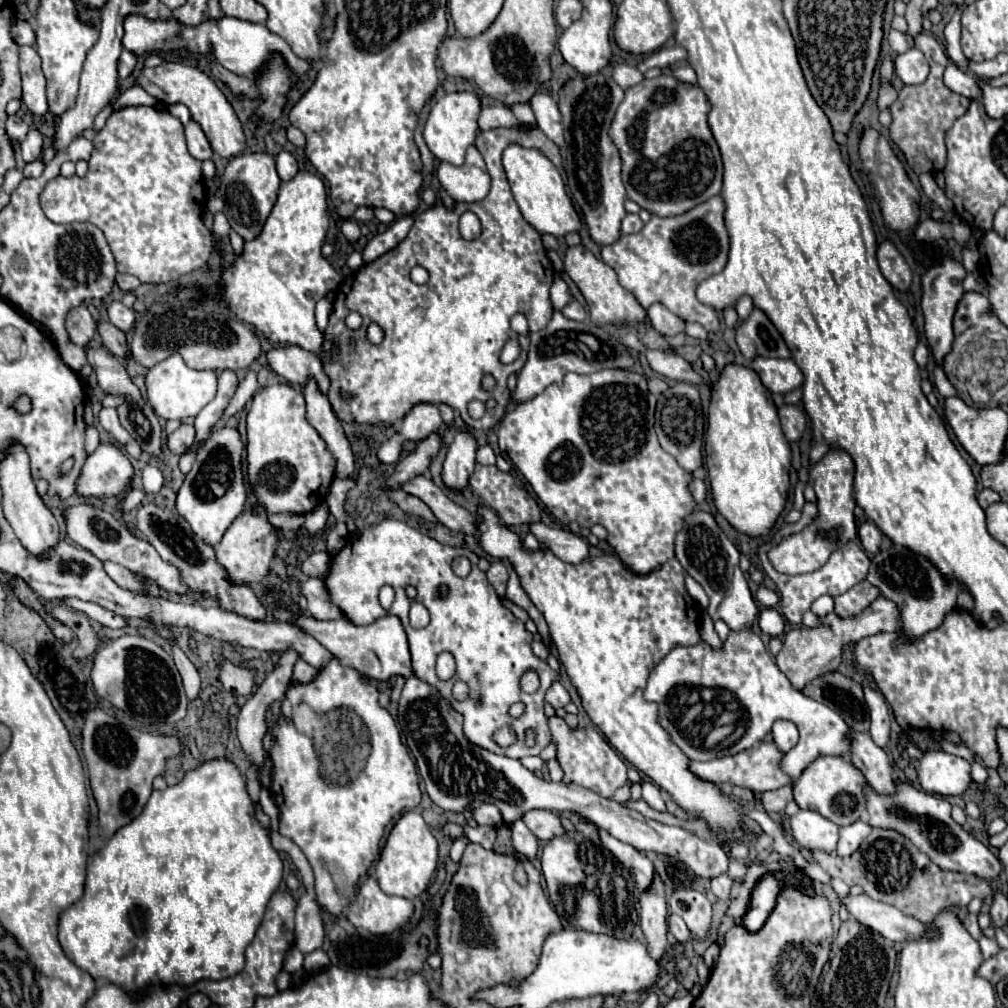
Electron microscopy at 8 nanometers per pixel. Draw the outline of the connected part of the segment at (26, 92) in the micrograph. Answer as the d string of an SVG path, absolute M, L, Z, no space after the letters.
M21 46L19 48L19 70L21 70L21 86L23 86L23 104L31 114L43 116L47 112L47 96L45 96L45 76L41 72L41 58L35 48Z

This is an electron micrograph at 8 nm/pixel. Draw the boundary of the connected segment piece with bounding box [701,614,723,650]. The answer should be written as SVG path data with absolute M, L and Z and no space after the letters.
M705 614L705 618L703 618L703 626L701 626L701 638L703 638L703 642L707 642L711 648L715 648L715 650L719 650L721 646L723 646L723 642L721 642L721 638L717 636L717 632L713 630L713 622L711 622L711 618Z

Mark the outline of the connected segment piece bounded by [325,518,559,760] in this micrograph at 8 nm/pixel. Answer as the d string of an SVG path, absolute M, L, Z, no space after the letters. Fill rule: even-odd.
M387 518L347 538L345 546L331 556L329 572L325 576L325 588L329 600L339 606L345 618L355 626L367 626L383 616L397 616L407 632L413 674L429 686L435 686L453 706L453 710L463 716L465 738L475 746L491 750L493 754L503 754L507 758L519 760L523 756L539 754L551 742L547 716L543 712L543 696L547 688L559 680L559 674L551 670L545 660L533 654L533 634L525 628L521 620L513 616L509 608L503 606L495 588L487 582L485 572L477 568L477 560L477 554L467 548L445 546L407 526L405 522ZM457 556L467 556L471 560L471 574L467 578L459 578L451 570L451 562ZM385 584L395 590L395 602L389 610L379 604L379 590ZM407 586L417 588L415 602L421 602L431 614L429 626L421 630L411 628L407 618L411 604L411 598L407 598L405 594ZM441 586L447 586L447 592L443 596L439 594ZM441 652L451 652L457 662L457 672L451 680L439 680L435 674L435 662ZM527 670L539 674L541 686L535 694L525 694L519 686L519 680ZM455 680L463 680L469 684L469 698L465 702L457 702L451 696ZM513 702L525 704L525 712L519 718L509 716L509 706ZM501 726L511 726L517 734L517 742L509 748L497 746L491 738L493 732ZM527 730L535 730L533 748L525 744Z

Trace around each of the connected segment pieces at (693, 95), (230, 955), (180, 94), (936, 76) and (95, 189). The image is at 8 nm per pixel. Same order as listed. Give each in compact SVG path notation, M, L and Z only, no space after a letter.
M659 76L643 80L637 86L625 90L625 98L619 104L611 122L611 140L621 156L621 178L627 190L627 198L641 208L653 212L659 218L685 214L697 204L719 194L723 188L723 162L717 142L707 124L711 104L699 86L685 84L675 76Z
M223 758L207 760L201 766L189 770L183 780L175 786L167 786L165 790L153 790L147 806L143 812L129 822L127 826L119 828L115 836L91 858L87 866L87 882L85 882L85 894L81 900L77 900L73 906L61 912L59 920L59 942L61 948L65 948L65 954L85 972L91 976L105 976L109 982L121 986L127 992L139 992L151 984L179 984L189 986L197 980L209 978L209 980L223 980L229 976L235 976L245 966L245 948L251 944L269 898L277 890L279 882L283 878L283 862L279 852L271 846L269 830L259 824L255 816L253 800L249 798L245 780L239 772L239 768Z
M163 62L157 68L143 68L141 76L137 78L137 84L167 104L175 104L175 102L185 104L191 110L191 118L195 122L199 122L199 126L203 128L215 154L221 154L223 158L233 158L235 154L245 150L243 126L241 126L231 102L217 88L217 84L201 70L181 64L181 62Z
M919 34L915 38L915 48L919 48L929 66L929 78L927 82L919 84L919 86L903 86L903 90L899 92L897 100L889 106L891 114L893 114L893 122L889 126L891 132L891 140L899 146L899 150L905 154L905 160L909 164L909 168L915 174L937 174L945 168L945 132L953 126L953 122L963 116L969 108L969 100L965 96L959 96L955 92L951 92L945 84L943 84L943 70L949 62L943 46L929 34Z
M127 106L111 112L103 130L93 138L93 144L95 150L85 178L57 176L47 182L45 192L41 194L45 216L59 224L91 222L101 228L115 256L117 270L133 274L141 282L175 282L179 276L205 266L213 252L211 232L201 220L205 184L201 162L187 150L181 120L171 116L167 110L155 110L153 106Z

